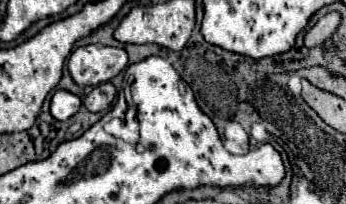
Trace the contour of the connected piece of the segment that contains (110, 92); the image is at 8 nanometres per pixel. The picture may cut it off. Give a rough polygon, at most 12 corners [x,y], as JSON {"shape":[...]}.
{"shape":[[111,82],[99,84],[87,94],[89,112],[111,106],[117,90]]}

